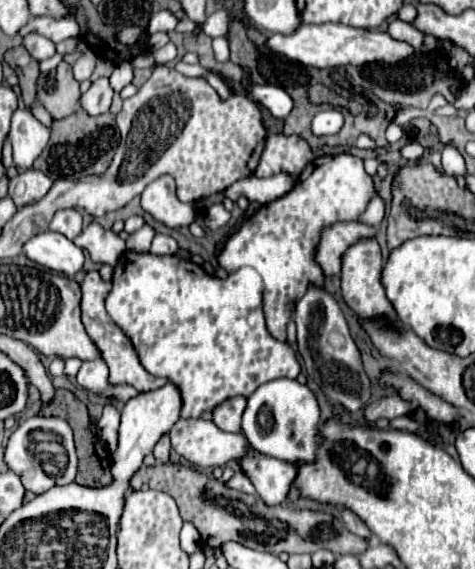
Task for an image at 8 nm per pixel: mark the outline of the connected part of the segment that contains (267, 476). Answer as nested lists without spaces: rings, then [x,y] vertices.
[[[250,447],[250,455],[240,461],[244,473],[254,481],[256,493],[262,497],[262,501],[270,507],[282,505],[288,499],[288,493],[294,487],[294,481],[298,477],[298,467],[278,461],[274,457],[260,455]]]

